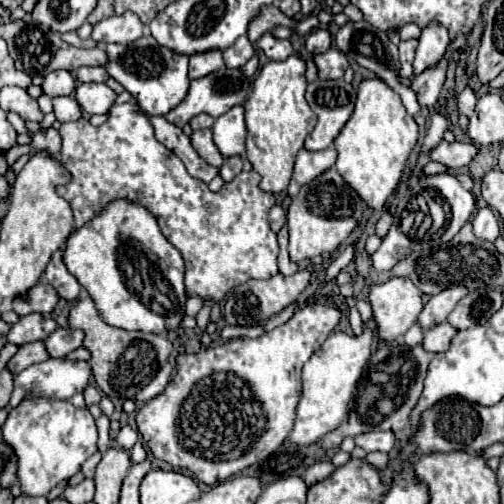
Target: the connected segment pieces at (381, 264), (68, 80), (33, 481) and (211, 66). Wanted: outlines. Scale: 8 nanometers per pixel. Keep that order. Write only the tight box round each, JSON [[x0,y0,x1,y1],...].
[[371,221,413,273],[41,71,75,99],[1,397,97,497],[189,51,223,79]]

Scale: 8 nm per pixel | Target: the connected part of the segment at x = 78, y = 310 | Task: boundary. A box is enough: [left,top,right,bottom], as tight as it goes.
[69,297,171,399]

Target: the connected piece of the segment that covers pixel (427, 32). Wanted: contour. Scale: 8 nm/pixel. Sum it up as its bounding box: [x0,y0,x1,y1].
[413,23,449,75]

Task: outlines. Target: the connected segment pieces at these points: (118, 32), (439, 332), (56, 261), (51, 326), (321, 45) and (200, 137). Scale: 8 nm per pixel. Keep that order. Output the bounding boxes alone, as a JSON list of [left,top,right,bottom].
[[91,11,143,45],[423,323,457,353],[45,249,81,301],[7,315,57,347],[305,29,331,55],[191,129,223,167]]

